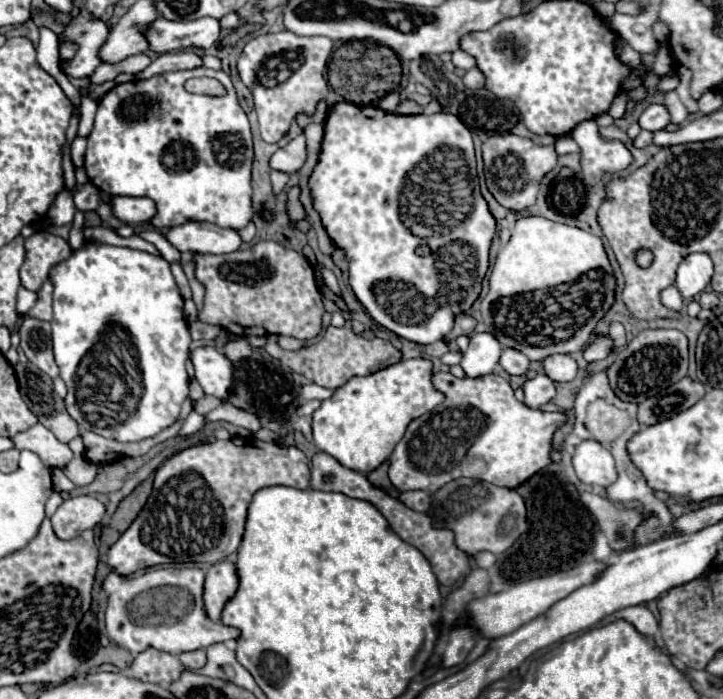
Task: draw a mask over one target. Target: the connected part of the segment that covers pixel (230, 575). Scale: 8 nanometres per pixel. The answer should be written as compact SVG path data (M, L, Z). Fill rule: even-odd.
M217 562L205 574L203 606L209 620L219 622L221 610L229 596L237 590L237 570L233 562Z

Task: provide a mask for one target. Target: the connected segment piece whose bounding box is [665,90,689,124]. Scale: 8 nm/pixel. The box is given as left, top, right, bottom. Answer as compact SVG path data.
M675 90L667 92L665 106L667 106L669 114L671 114L671 122L675 122L675 124L681 124L681 122L687 118L687 114L689 114L689 112L687 112L687 108L683 106L683 102L679 100L679 96L677 96L677 92L675 92Z

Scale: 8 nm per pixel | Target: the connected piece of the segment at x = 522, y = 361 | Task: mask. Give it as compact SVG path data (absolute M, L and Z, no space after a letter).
M505 348L503 354L501 354L501 360L499 360L501 368L507 372L507 374L517 374L517 376L525 376L527 370L529 370L529 358L515 350L515 348Z

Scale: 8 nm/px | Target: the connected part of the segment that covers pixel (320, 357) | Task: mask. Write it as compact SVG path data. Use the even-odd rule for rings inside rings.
M329 326L323 334L323 338L317 342L317 344L311 344L311 346L305 346L297 352L289 352L289 350L283 350L279 344L277 344L277 336L275 334L269 334L265 336L265 346L263 350L279 360L283 366L291 368L293 372L305 376L307 380L319 384L319 386L325 386L325 388L339 388L341 384L345 384L345 380L353 378L353 376L367 376L369 372L377 372L381 368L387 368L389 364L395 364L397 360L401 360L401 352L389 342L389 340L381 340L381 338L373 338L373 340L365 340L361 336L357 336L353 330L349 328L335 328L335 326Z

